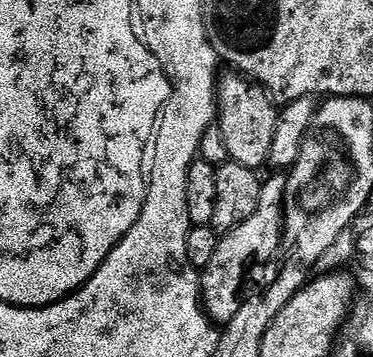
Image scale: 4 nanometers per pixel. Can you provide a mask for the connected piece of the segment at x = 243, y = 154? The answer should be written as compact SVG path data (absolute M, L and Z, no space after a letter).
M226 71L226 74L223 72L218 78L218 88L216 92L218 94L218 115L216 118L216 124L218 130L220 130L220 132L224 135L224 147L228 147L230 160L240 163L244 167L248 167L249 169L253 169L255 171L261 170L261 165L265 166L267 162L269 162L270 152L272 151L272 135L276 135L276 123L278 122L279 110L276 108L275 102L261 85L255 85L249 77L243 77L242 74L237 71Z

